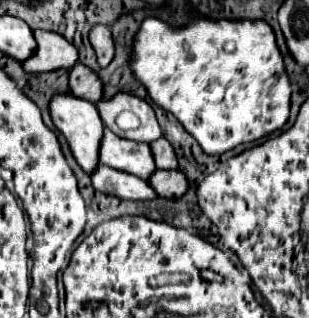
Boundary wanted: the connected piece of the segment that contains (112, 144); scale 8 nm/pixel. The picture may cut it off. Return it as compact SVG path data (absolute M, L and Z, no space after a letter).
M105 129L99 159L107 167L137 175L139 179L145 179L145 181L149 181L149 177L157 171L151 147L147 143L125 141L113 135L113 131L109 129Z

